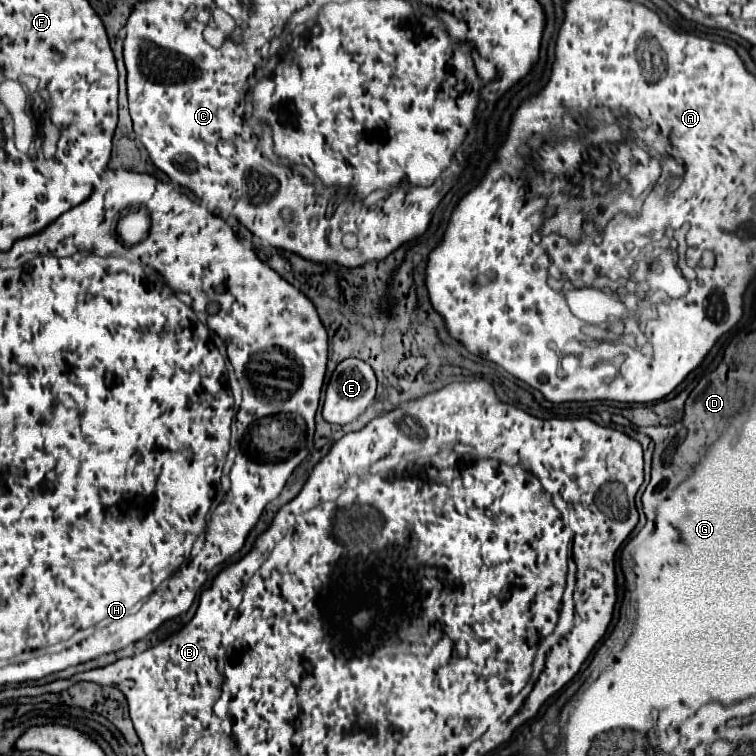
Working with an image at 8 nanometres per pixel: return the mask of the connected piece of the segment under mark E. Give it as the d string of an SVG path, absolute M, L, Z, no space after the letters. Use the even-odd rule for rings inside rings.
M348 358L336 366L336 370L330 378L330 384L326 388L322 416L330 424L340 424L340 426L350 424L372 404L374 396L376 396L376 376L374 376L372 368L358 358Z

